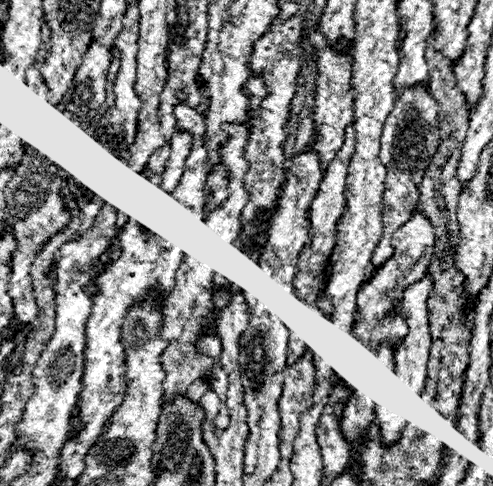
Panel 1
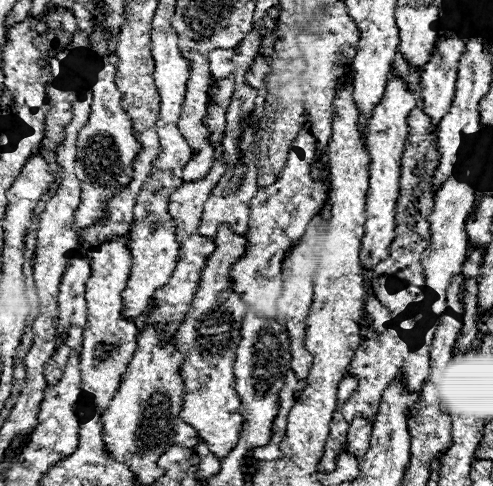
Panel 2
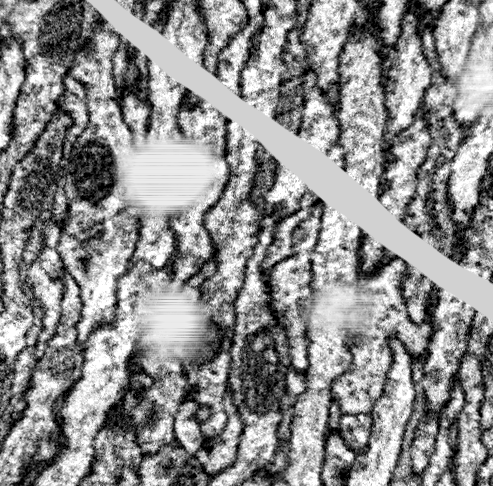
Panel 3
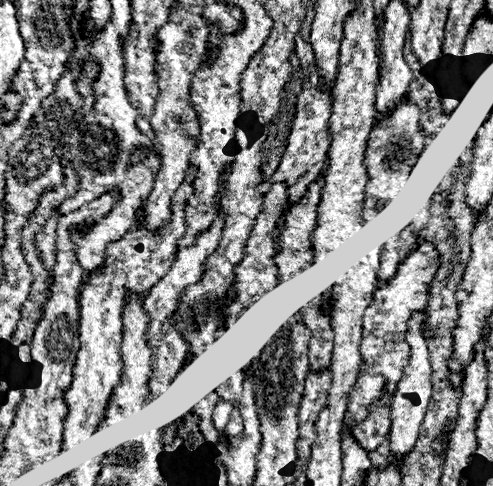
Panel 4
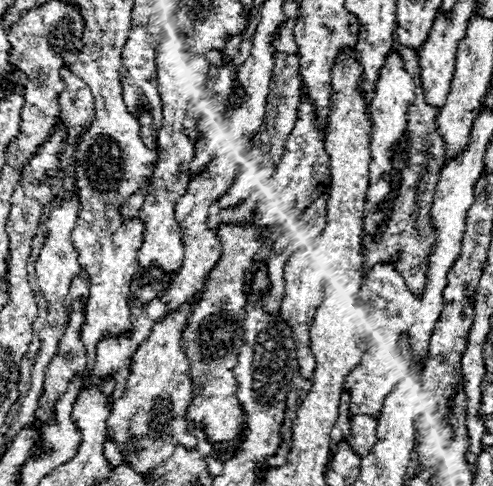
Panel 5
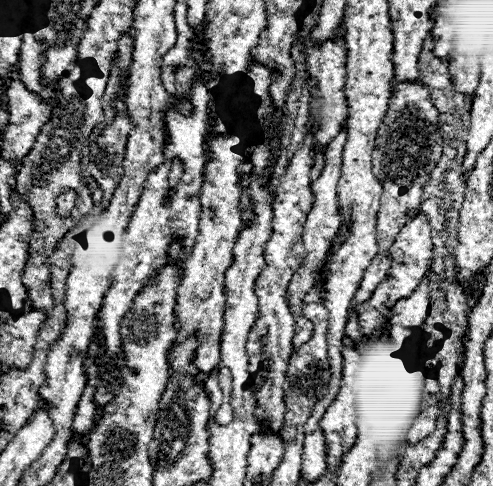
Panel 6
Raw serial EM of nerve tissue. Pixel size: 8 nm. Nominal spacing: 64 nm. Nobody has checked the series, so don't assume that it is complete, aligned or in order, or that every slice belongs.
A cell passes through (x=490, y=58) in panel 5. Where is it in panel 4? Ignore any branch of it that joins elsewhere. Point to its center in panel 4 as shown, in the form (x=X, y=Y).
(x=471, y=1)

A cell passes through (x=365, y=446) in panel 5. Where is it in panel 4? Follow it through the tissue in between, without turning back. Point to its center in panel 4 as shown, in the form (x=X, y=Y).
(x=372, y=432)

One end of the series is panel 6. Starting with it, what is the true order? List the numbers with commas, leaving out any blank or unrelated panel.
6, 1, 4, 3, 5, 2

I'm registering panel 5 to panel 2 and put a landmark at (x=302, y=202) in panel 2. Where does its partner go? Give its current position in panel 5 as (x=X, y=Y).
(x=299, y=197)

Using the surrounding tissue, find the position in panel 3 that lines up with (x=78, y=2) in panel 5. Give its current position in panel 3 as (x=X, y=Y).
(x=71, y=2)

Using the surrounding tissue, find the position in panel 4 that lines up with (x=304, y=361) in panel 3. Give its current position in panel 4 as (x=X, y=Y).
(x=323, y=367)

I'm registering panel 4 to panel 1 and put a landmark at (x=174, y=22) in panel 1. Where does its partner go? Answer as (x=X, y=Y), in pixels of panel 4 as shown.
(x=172, y=28)

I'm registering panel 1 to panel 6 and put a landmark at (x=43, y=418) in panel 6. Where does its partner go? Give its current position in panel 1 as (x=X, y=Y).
(x=34, y=437)

